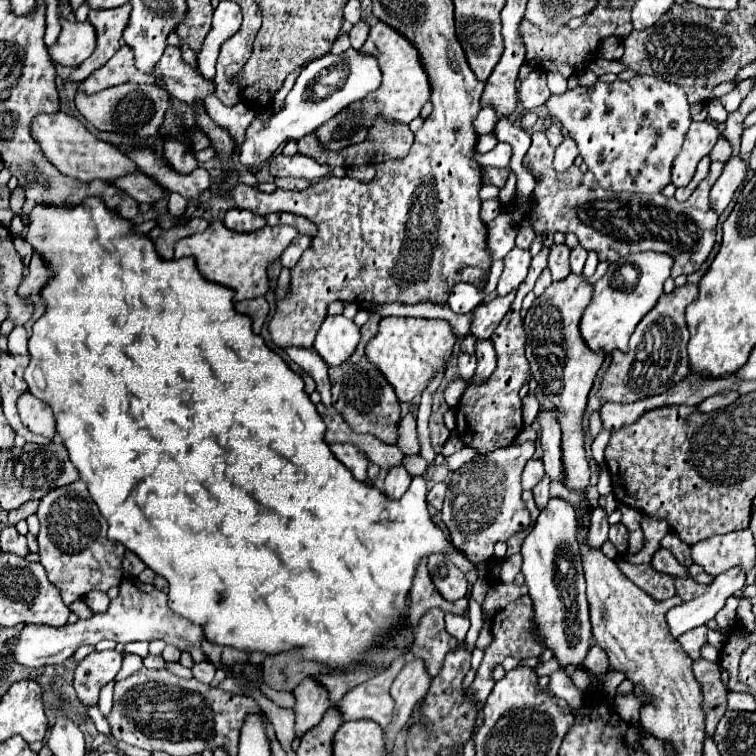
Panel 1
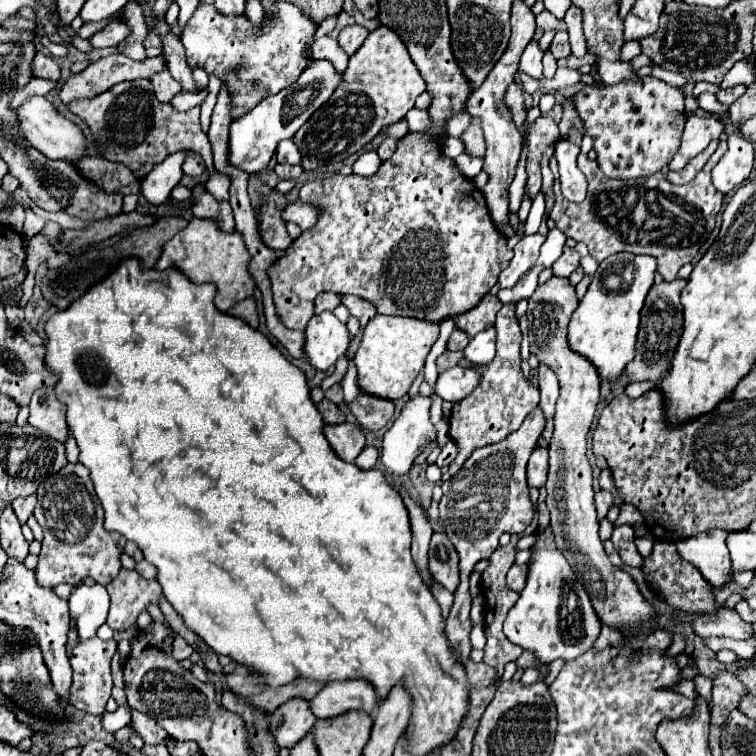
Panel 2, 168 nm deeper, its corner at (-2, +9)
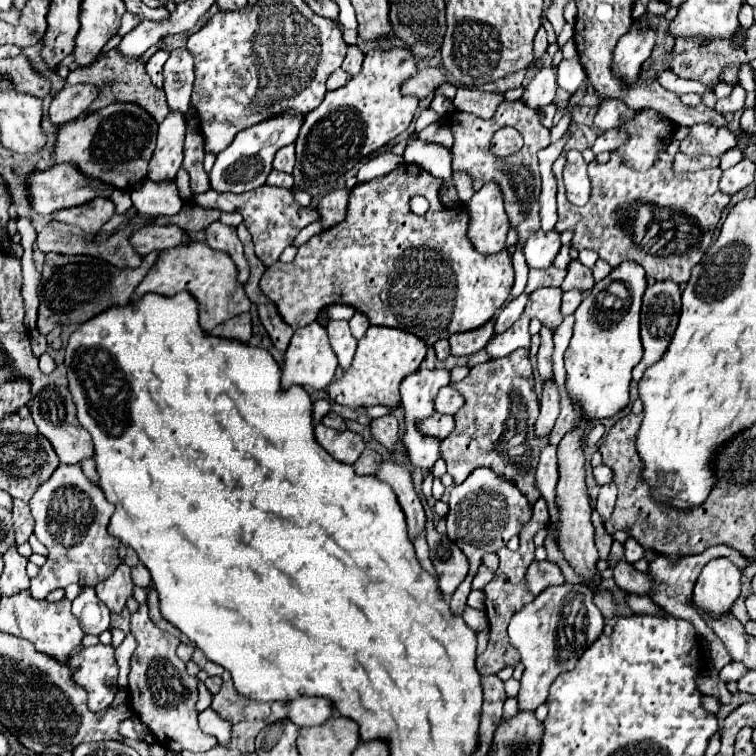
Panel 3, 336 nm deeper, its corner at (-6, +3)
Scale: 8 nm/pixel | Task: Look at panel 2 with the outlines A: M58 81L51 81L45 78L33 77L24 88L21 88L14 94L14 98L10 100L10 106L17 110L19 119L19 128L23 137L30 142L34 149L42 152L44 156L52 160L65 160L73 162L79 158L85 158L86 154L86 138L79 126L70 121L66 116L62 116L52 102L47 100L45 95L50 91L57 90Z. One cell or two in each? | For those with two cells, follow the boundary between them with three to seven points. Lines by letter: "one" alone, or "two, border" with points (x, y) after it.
A: two, border (43, 97), (41, 95), (28, 97), (17, 109)

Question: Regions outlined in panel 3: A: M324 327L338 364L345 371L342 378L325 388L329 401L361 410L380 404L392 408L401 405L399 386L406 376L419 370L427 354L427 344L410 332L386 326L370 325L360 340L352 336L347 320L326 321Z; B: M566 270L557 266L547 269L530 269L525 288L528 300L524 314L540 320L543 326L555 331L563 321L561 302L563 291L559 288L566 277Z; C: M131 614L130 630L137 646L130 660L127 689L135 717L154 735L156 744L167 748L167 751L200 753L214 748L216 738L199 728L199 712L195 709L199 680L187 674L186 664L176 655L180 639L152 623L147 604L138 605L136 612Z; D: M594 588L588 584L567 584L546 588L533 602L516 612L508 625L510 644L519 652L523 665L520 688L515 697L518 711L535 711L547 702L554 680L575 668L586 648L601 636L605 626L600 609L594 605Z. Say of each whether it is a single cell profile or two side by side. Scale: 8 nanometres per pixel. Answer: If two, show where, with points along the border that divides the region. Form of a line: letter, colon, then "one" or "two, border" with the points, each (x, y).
A: two, border (357, 340), (353, 356), (348, 367), (344, 370)
B: two, border (558, 287), (544, 286), (534, 289), (528, 295)
C: one
D: one

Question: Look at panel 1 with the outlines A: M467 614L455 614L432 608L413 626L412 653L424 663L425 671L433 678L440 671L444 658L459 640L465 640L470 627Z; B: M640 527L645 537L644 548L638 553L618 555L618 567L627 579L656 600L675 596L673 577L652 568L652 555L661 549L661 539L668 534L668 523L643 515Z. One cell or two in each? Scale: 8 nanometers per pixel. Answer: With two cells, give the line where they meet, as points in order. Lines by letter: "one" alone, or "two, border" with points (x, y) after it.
A: two, border (445, 614), (445, 630), (458, 640)
B: two, border (618, 559), (622, 558), (628, 562), (649, 564)

